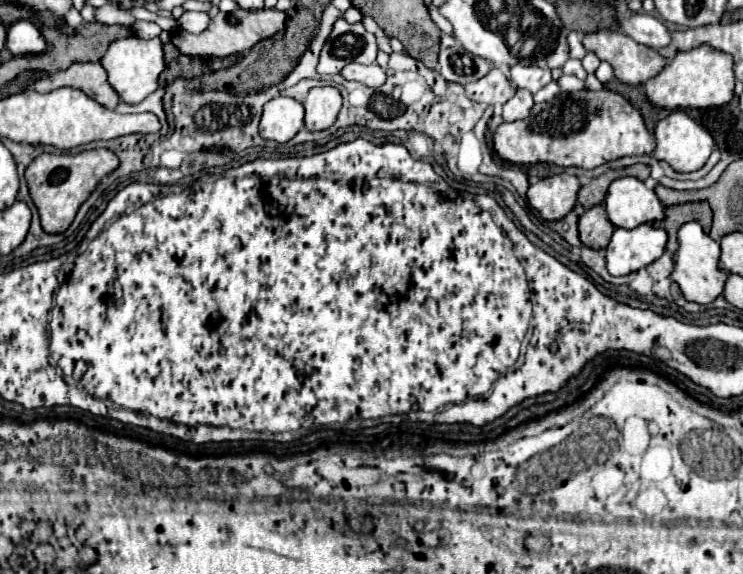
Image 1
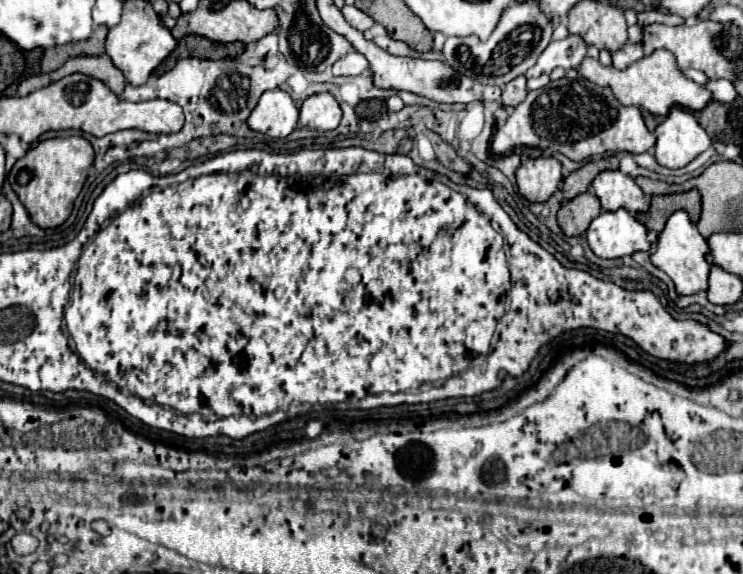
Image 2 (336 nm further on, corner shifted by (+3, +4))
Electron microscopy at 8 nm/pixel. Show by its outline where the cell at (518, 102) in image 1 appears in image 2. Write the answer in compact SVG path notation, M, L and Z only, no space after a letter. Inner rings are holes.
M517 77L513 81L509 81L503 87L503 105L505 107L517 107L525 97L527 97L527 87L525 87L525 77Z

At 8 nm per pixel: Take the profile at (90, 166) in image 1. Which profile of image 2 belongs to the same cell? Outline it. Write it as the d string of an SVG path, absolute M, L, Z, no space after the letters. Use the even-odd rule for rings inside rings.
M73 135L73 137L57 137L57 139L45 139L33 149L21 157L11 173L9 183L19 195L21 203L31 215L31 221L39 225L41 229L53 229L65 223L65 219L71 215L71 205L77 199L77 195L83 189L83 183L87 179L87 171L93 165L95 153L91 143L85 137Z

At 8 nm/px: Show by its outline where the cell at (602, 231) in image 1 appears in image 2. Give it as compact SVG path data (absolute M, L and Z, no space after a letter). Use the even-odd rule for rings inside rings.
M581 193L571 201L565 201L557 213L557 223L561 231L569 237L579 237L587 231L589 223L601 213L601 203L595 195Z

